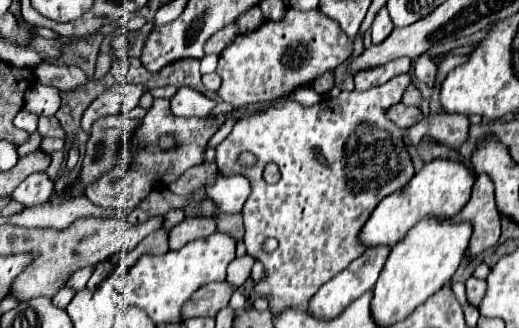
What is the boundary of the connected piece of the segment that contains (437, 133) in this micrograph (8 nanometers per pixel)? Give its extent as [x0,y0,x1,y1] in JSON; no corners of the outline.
[406,112,470,150]

